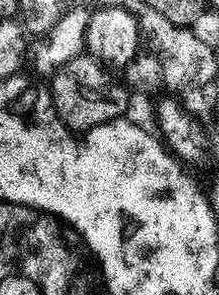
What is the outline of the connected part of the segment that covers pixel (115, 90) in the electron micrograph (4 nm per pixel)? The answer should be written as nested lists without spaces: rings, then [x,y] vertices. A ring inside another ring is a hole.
[[[89,56],[68,60],[68,64],[53,71],[51,78],[54,79],[48,82],[50,98],[60,120],[72,132],[85,132],[105,122],[119,121],[125,115],[122,113],[130,106],[131,91],[110,74],[113,73],[107,67]]]

